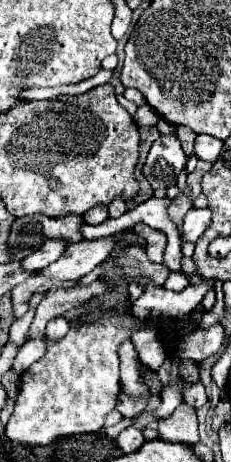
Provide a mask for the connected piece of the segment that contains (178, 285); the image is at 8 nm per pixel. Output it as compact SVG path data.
M172 271L170 277L168 277L166 283L164 283L164 287L166 287L166 289L172 289L172 291L182 291L182 289L188 287L188 285L190 285L190 281L188 281L182 273L176 273L176 271Z

